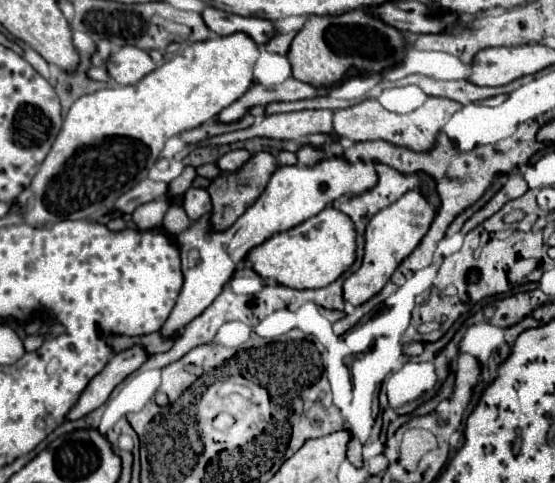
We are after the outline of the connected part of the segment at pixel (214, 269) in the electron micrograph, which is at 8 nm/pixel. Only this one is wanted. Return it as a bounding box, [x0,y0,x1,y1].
[160,157,376,339]

